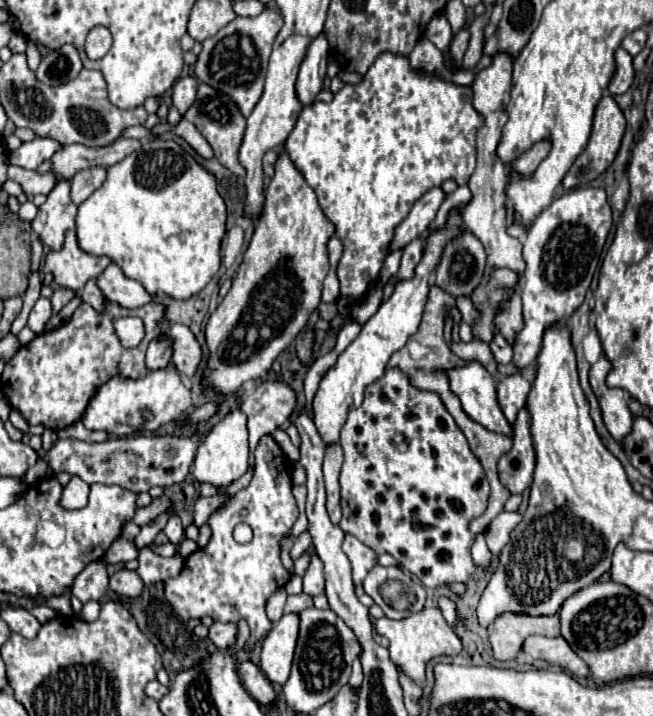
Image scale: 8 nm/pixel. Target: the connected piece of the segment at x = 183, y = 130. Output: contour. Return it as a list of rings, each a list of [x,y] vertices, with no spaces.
[[[182,119],[176,127],[174,127],[174,133],[178,135],[178,137],[182,137],[202,159],[210,159],[210,157],[214,157],[214,153],[212,153],[212,147],[208,145],[208,141],[204,139],[204,135],[192,125],[192,123],[188,123],[186,119]]]

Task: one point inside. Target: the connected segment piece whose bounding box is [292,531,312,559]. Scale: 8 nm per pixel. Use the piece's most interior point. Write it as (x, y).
(303, 542)

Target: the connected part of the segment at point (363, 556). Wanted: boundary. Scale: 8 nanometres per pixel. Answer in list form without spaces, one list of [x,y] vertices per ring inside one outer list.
[[[346,533],[344,543],[342,543],[342,549],[344,549],[346,557],[352,563],[354,585],[362,585],[364,583],[364,577],[368,575],[368,571],[378,563],[376,561],[376,553],[370,547],[366,547],[364,543],[360,543],[356,537],[352,537],[350,533]]]

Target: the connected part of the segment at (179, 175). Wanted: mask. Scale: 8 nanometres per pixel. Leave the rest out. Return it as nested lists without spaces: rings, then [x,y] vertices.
[[[150,139],[150,141],[144,141],[142,147],[128,155],[124,161],[108,167],[108,177],[104,181],[104,185],[100,189],[96,189],[80,207],[78,207],[78,215],[76,215],[76,237],[78,237],[78,245],[82,251],[90,253],[90,255],[106,255],[110,257],[122,271],[128,279],[134,279],[138,283],[144,285],[144,289],[150,293],[150,295],[156,295],[156,293],[166,293],[168,297],[172,299],[190,299],[194,297],[196,293],[200,293],[208,281],[214,277],[214,273],[218,273],[220,269],[220,241],[226,233],[226,205],[222,201],[222,197],[218,195],[216,191],[216,179],[210,171],[206,171],[202,165],[198,165],[188,153],[182,151],[182,147],[174,141],[164,141],[164,139]]]

